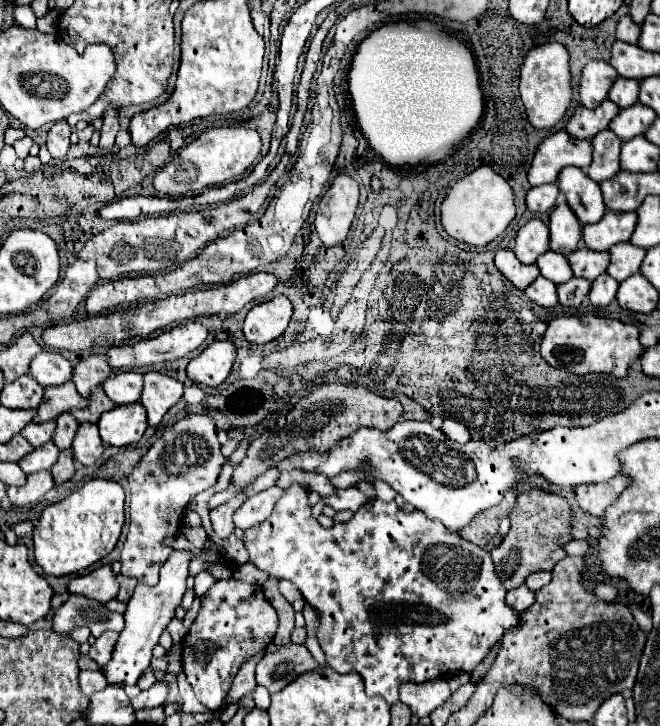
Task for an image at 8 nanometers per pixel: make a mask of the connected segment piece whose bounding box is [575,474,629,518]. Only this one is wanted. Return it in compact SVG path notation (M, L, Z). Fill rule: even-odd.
M617 474L609 482L603 482L603 484L575 486L575 496L583 510L591 512L597 518L603 518L605 508L609 508L609 504L613 504L613 500L617 500L617 496L621 496L621 492L627 486L629 486L629 476Z

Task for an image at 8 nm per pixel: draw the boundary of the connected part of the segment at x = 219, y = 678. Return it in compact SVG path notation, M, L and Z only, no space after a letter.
M229 578L217 580L205 592L199 614L183 640L183 672L197 700L207 710L219 710L223 706L239 668L273 642L277 628L277 610L265 598L261 586Z

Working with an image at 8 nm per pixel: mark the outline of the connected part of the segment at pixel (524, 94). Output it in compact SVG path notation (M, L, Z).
M549 42L537 46L527 54L521 66L519 94L533 128L553 128L565 116L573 100L573 88L569 74L569 54L561 42Z

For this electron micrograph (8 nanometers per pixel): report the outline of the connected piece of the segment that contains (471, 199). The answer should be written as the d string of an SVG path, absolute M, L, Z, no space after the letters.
M479 166L461 178L441 204L441 222L449 236L471 246L485 246L505 232L515 218L515 194L511 184L489 166Z

